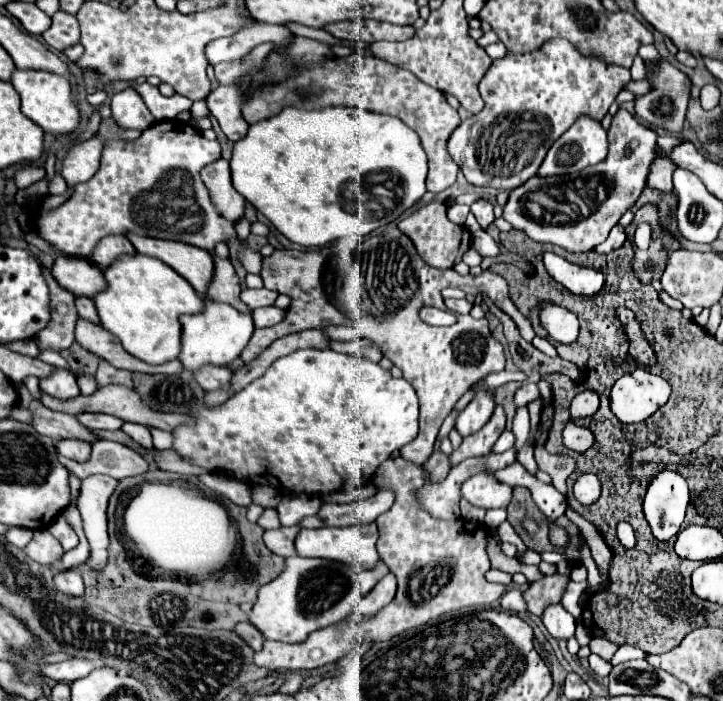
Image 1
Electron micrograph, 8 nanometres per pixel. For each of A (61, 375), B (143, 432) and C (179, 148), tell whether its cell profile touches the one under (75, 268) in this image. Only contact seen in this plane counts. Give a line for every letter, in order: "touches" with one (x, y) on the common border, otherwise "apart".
A: apart
B: apart
C: touches (78, 256)

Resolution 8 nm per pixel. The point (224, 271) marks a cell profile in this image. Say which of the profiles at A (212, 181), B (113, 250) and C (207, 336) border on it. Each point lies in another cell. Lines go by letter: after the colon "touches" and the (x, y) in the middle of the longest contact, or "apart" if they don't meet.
A: apart
B: apart
C: touches (227, 303)

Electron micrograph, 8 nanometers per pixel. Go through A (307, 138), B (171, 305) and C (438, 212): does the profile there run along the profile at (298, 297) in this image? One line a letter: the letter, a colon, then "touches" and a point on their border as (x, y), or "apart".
A: touches (319, 246)
B: apart
C: touches (415, 247)

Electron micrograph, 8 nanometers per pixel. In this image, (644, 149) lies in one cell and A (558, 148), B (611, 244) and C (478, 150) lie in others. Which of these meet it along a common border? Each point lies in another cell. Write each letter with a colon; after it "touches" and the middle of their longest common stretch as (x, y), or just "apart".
A: touches (585, 167)
B: touches (606, 236)
C: touches (523, 183)

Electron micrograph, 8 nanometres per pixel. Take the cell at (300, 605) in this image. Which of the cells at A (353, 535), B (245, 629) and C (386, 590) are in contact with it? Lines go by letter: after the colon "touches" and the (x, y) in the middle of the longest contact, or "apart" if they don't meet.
A: touches (339, 562)
B: touches (258, 629)
C: touches (368, 592)

